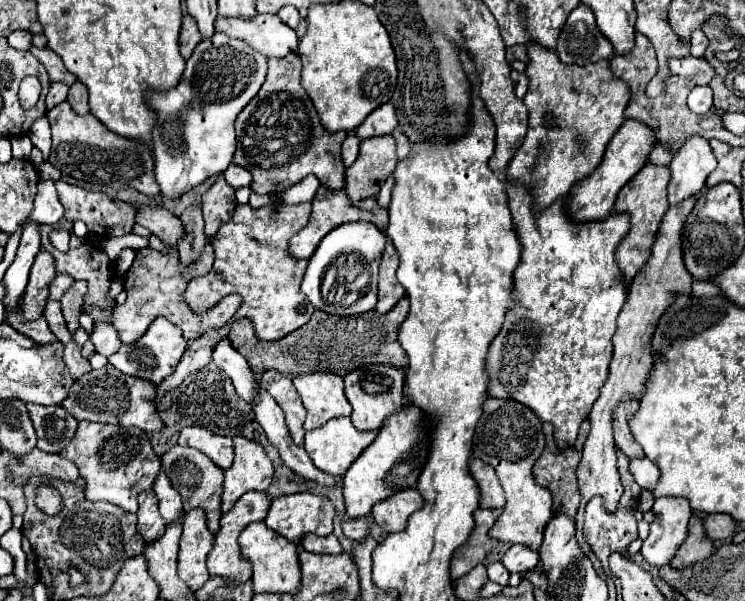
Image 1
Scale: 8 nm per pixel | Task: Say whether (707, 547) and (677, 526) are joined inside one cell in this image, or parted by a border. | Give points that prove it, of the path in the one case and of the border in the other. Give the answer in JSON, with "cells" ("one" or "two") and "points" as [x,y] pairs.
{"cells":"two","points":[[671,563],[677,550],[688,536],[688,523],[692,515]]}

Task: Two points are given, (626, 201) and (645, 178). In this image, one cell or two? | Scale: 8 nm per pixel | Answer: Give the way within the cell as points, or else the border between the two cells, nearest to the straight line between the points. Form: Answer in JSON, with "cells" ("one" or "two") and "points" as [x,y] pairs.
{"cells":"one","points":[[636,188]]}

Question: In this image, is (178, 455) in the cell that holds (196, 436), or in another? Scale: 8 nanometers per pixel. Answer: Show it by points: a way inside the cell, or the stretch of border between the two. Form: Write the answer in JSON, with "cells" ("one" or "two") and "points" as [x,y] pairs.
{"cells":"two","points":[[178,443],[181,446],[188,446],[200,450],[203,454],[206,454],[206,457],[209,457],[219,468],[222,468],[224,471]]}

